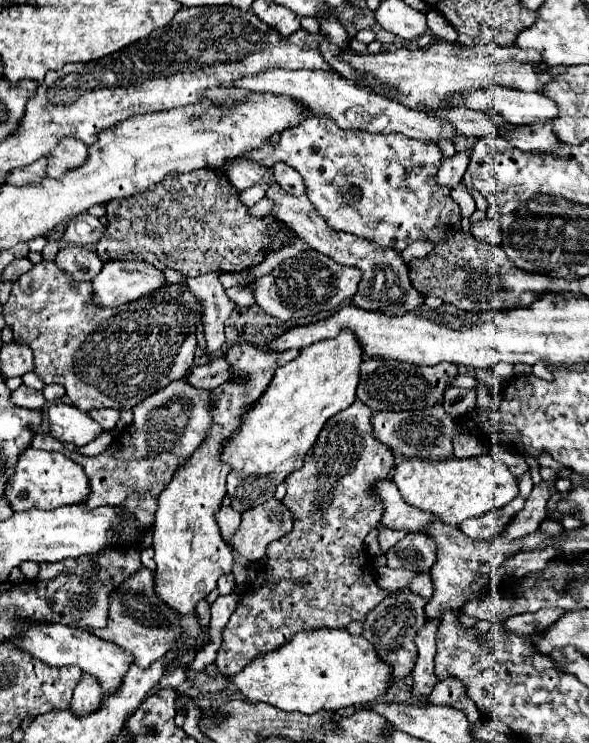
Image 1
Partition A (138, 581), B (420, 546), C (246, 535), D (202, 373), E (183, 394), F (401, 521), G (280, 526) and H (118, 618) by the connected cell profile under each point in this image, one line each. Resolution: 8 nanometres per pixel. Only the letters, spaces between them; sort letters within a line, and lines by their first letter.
A H
B
C G
D
E
F

